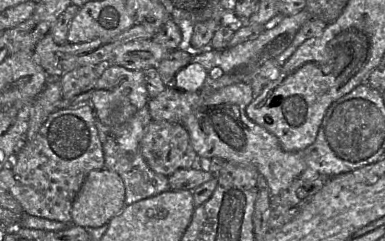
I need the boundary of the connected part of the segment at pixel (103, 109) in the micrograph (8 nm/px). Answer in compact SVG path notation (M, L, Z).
M113 64L103 71L93 89L89 103L93 107L96 119L109 127L123 125L148 105L150 100L142 71L131 71Z

